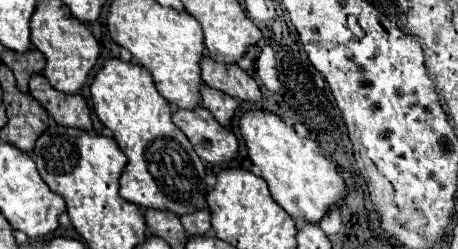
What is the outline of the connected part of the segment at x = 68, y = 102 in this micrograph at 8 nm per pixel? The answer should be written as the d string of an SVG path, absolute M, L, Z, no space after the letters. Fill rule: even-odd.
M43 74L31 76L29 92L33 94L33 98L41 102L41 106L49 112L49 116L55 122L83 130L93 130L89 118L89 106L81 94L65 94L55 90Z

